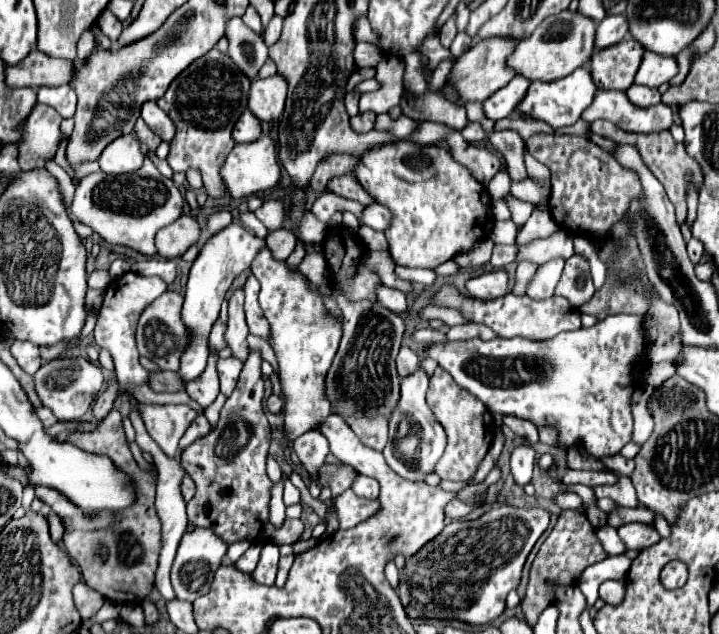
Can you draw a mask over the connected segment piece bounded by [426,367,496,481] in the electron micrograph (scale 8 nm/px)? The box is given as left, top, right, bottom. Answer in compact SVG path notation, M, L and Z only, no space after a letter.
M441 367L435 369L432 379L430 379L430 387L428 387L428 393L426 393L426 403L428 403L434 417L440 421L440 425L444 427L444 431L448 435L444 455L434 465L434 473L440 479L466 481L466 477L470 477L470 473L474 473L474 469L478 467L478 461L482 461L482 457L486 455L486 451L488 451L488 447L494 439L494 429L496 427L494 427L492 413L488 409L484 411L482 401L478 401L466 389L460 388L451 375Z

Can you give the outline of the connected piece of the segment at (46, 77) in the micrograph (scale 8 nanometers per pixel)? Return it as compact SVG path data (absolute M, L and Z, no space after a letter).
M32 49L18 65L6 67L6 85L14 87L54 87L56 83L70 83L74 61L54 59L38 49Z

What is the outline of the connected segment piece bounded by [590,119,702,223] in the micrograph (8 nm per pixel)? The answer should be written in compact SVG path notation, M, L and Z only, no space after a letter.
M598 119L590 125L590 129L602 137L608 137L612 139L614 143L618 145L634 145L642 157L642 161L646 163L646 167L652 171L652 175L664 185L666 189L666 195L670 197L670 201L674 203L676 207L676 217L678 217L678 223L682 223L686 219L686 183L688 181L694 181L698 187L702 185L702 171L698 169L698 163L686 153L684 145L682 143L676 143L670 135L670 131L662 131L662 133L650 133L650 135L638 135L638 133L626 133L618 127L614 127L610 121L604 121L604 119Z

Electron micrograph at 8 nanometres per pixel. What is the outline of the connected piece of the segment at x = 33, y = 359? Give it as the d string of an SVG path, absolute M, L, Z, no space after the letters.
M14 341L12 347L10 347L10 351L12 351L14 359L18 361L18 365L26 373L34 375L40 369L42 359L40 359L40 349L36 345L30 345L28 341Z

